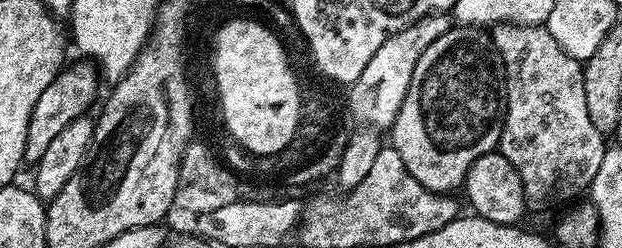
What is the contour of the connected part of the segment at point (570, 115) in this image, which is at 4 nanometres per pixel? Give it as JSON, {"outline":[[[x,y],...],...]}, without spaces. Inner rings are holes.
{"outline":[[[501,23],[491,28],[490,34],[492,43],[496,46],[496,52],[500,54],[500,59],[504,63],[506,106],[504,108],[504,132],[500,138],[498,150],[501,155],[506,157],[506,161],[510,161],[510,165],[514,165],[514,169],[518,169],[518,177],[522,177],[524,201],[529,212],[548,211],[551,207],[561,206],[560,208],[563,208],[565,205],[579,200],[583,196],[580,194],[583,191],[585,194],[591,188],[594,177],[602,165],[602,157],[606,150],[605,136],[600,135],[598,129],[594,129],[593,123],[590,122],[590,113],[586,110],[586,85],[584,84],[584,68],[581,60],[570,57],[570,53],[566,53],[566,49],[562,49],[562,45],[558,45],[558,41],[554,41],[554,37],[544,25],[523,27],[520,23]]]}

